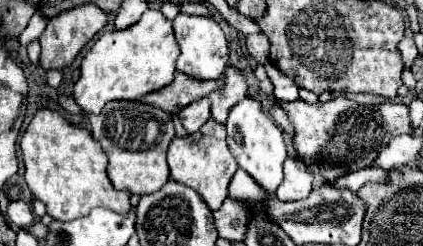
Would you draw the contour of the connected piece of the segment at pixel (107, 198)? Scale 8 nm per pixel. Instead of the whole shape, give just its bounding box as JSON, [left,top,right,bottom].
[19,109,131,221]

